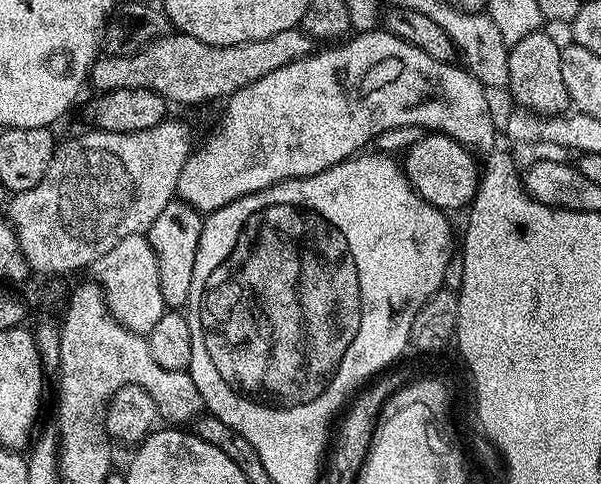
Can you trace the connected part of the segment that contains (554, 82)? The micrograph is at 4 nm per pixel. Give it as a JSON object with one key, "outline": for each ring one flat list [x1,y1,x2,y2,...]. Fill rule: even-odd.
{"outline":[[544,29,523,36,523,40,509,46,509,85,507,93,518,102,522,111,534,116,556,116,566,113,571,103,567,96,567,84,563,84,561,46]]}

